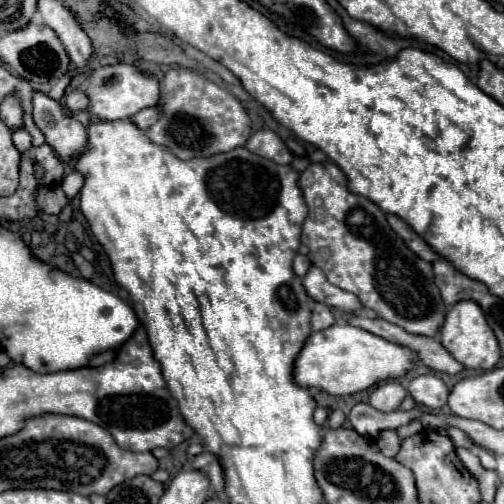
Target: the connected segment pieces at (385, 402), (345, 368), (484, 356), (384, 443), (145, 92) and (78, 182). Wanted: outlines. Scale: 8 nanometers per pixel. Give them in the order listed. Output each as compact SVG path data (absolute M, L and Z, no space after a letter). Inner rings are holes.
M384 382L380 386L374 388L374 392L370 394L368 404L380 412L392 412L398 410L402 400L406 398L406 388L402 384L396 382Z
M334 324L326 330L312 332L306 340L306 346L294 364L294 380L304 388L322 388L330 394L350 396L388 378L402 378L414 368L414 364L414 352L408 346L388 342L350 324Z
M474 300L456 302L446 314L446 322L440 328L440 334L442 334L442 346L468 370L492 370L500 360L498 340L492 328L488 326L482 308Z
M384 430L384 432L378 436L376 444L378 444L380 452L386 454L386 456L396 456L398 450L400 450L400 438L398 438L398 434L396 434L394 430Z
M112 64L92 70L82 84L84 94L88 96L88 110L98 120L126 120L132 114L158 104L158 80L152 74L142 74L130 64Z
M72 170L72 172L62 180L62 188L64 188L64 192L66 192L66 196L68 196L70 200L80 192L82 184L84 184L84 174L82 174L82 172L76 172L76 170Z

